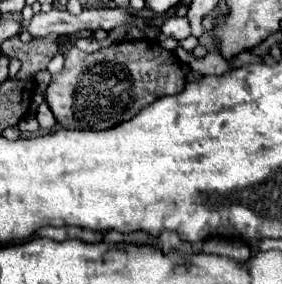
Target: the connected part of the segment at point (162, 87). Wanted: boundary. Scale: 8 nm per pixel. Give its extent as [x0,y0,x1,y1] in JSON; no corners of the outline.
[45,40,185,130]

